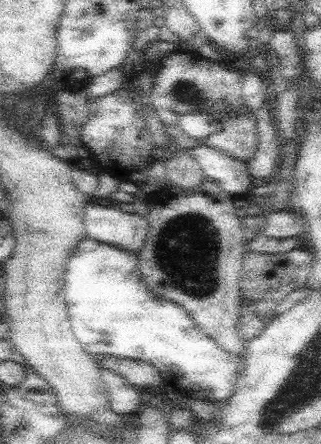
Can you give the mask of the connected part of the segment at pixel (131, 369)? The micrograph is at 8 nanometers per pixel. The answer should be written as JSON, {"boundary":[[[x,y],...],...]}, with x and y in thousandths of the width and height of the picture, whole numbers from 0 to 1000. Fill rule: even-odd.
{"boundary":[[[330,797],[312,802],[302,813],[315,829],[327,827],[380,845],[424,872],[495,867],[511,856],[480,822],[439,809],[399,809]]]}

